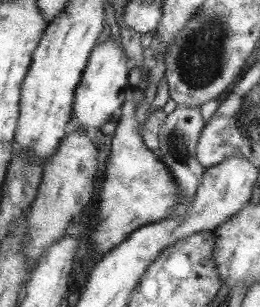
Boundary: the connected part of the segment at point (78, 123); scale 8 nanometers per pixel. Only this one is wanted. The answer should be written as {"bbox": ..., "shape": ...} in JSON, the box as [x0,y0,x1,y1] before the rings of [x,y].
{"bbox":[73,37,129,134],"shape":[[[108,37],[97,43],[89,53],[85,69],[81,72],[81,79],[75,88],[73,96],[73,125],[79,132],[93,134],[105,123],[112,121],[113,113],[121,107],[125,93],[129,89],[127,81],[126,54],[123,52],[120,39]]]}

